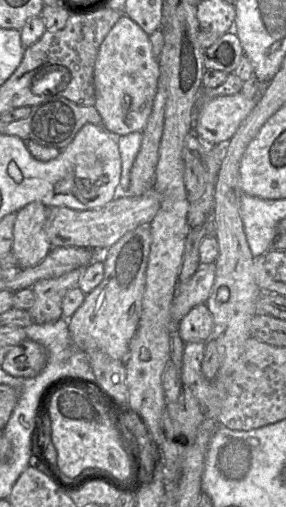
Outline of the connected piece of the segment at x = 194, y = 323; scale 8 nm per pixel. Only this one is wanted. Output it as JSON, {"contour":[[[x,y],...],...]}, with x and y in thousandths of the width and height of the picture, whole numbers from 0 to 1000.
{"contour":[[[724,604],[675,606],[626,635],[622,653],[643,677],[724,675],[745,653],[745,625]]]}

